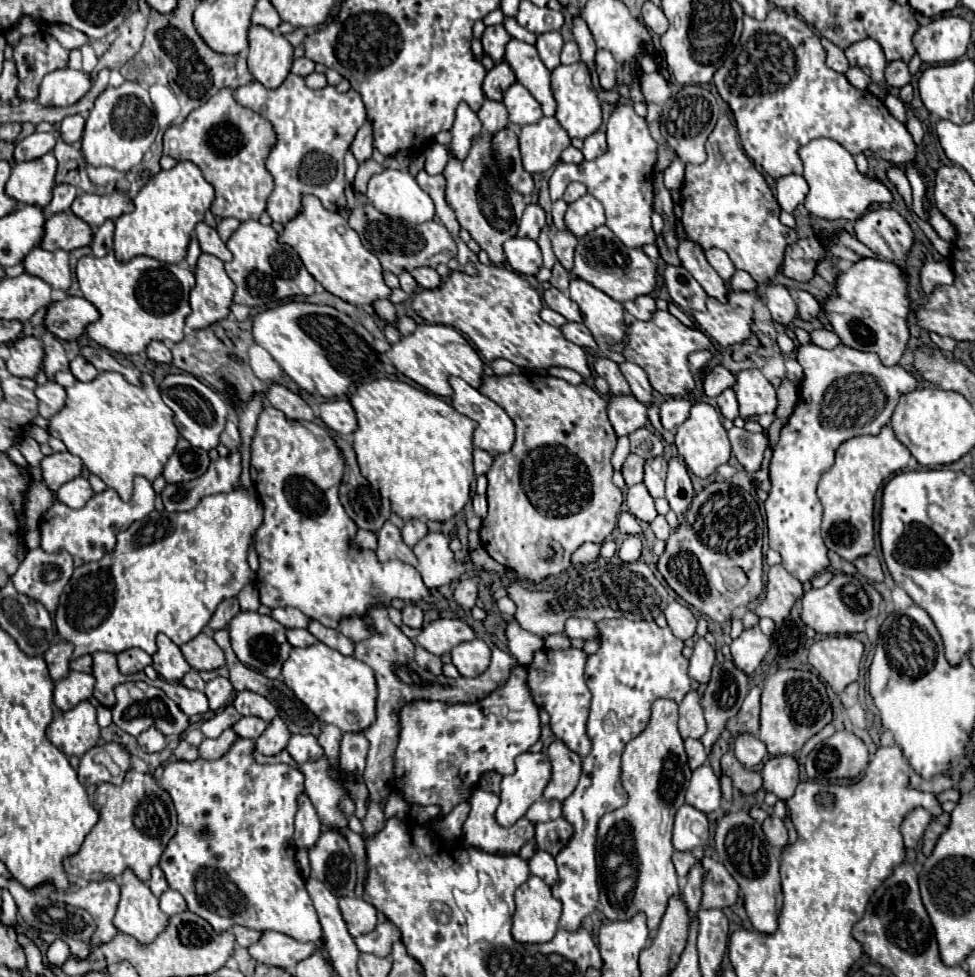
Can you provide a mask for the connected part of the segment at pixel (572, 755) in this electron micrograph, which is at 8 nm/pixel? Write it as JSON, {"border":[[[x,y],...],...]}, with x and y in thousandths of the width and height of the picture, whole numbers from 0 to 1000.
{"border":[[[568,757],[562,764],[560,774],[566,782],[566,796],[558,809],[558,817],[578,821],[593,802],[597,778],[591,770],[583,768],[583,764],[576,757]]]}

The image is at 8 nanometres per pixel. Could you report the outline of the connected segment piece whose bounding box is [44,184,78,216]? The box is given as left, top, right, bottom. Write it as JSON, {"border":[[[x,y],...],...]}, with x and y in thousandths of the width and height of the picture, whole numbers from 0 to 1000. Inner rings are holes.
{"border":[[[59,188],[59,190],[55,190],[55,203],[53,203],[53,207],[45,213],[47,221],[70,215],[78,201],[80,201],[80,194],[78,194],[76,190],[72,190],[72,188]]]}

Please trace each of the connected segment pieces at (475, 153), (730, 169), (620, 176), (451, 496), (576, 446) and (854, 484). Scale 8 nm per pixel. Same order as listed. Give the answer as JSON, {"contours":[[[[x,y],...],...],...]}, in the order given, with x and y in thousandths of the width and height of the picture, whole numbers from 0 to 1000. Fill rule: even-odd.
{"contours":[[[[505,137],[488,139],[478,164],[470,164],[466,158],[462,158],[453,180],[457,182],[457,207],[466,215],[472,233],[482,237],[482,242],[501,260],[505,270],[517,270],[519,262],[515,250],[521,244],[529,242],[539,207],[533,197],[527,197],[527,192],[523,192],[519,180],[511,176],[511,170],[507,168]]],[[[747,119],[736,121],[734,131],[726,139],[724,156],[726,156],[726,162],[722,168],[718,168],[718,170],[704,168],[704,180],[702,180],[702,188],[699,188],[699,197],[697,197],[699,199],[702,237],[706,240],[706,244],[716,248],[722,256],[732,254],[732,252],[743,256],[749,262],[751,270],[757,276],[767,278],[776,290],[788,290],[795,285],[798,274],[804,266],[806,252],[814,250],[814,246],[818,246],[818,242],[812,233],[804,231],[798,225],[800,211],[796,207],[796,201],[794,201],[792,192],[788,190],[788,186],[784,184],[784,180],[773,172],[769,162],[759,151],[757,141],[755,141],[755,131],[749,127]]],[[[634,106],[624,123],[624,154],[611,164],[597,168],[574,166],[564,182],[564,197],[578,197],[585,186],[596,186],[602,197],[619,209],[622,231],[644,252],[656,254],[671,250],[673,240],[667,229],[669,219],[669,182],[673,166],[673,143],[667,139],[665,127],[648,108]],[[601,174],[601,176],[591,176]]],[[[382,389],[369,393],[365,403],[359,407],[359,414],[367,428],[367,440],[363,442],[363,463],[370,485],[379,493],[382,499],[388,499],[394,510],[400,512],[402,524],[412,532],[433,530],[433,532],[462,532],[470,526],[482,510],[482,495],[486,491],[484,479],[484,442],[488,438],[486,430],[470,424],[453,407],[435,401],[427,395],[421,395],[412,389]]],[[[556,383],[494,385],[492,401],[507,409],[525,428],[529,452],[523,463],[511,465],[501,487],[501,526],[494,532],[492,555],[513,577],[525,581],[531,592],[552,598],[562,590],[576,588],[585,569],[599,555],[619,555],[632,540],[638,504],[628,495],[628,463],[632,442],[622,426],[622,409],[601,393],[587,395],[581,389]]],[[[907,436],[901,446],[878,446],[862,454],[855,477],[839,495],[839,510],[845,518],[843,551],[849,563],[874,575],[896,561],[896,508],[907,491],[929,479],[931,471],[931,459],[917,446],[913,436]]]]}

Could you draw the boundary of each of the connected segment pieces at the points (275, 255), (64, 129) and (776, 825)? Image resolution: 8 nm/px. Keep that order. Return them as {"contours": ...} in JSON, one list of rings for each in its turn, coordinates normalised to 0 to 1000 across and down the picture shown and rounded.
{"contours":[[[[252,225],[236,242],[232,252],[240,262],[236,268],[230,270],[232,280],[242,291],[240,311],[250,311],[261,315],[261,313],[271,313],[277,309],[291,307],[295,303],[322,301],[324,287],[312,274],[308,262],[295,250],[285,248],[285,237],[279,231],[271,231],[265,225]]],[[[76,117],[76,119],[70,119],[62,125],[62,141],[68,145],[68,147],[74,147],[78,143],[84,141],[84,135],[86,135],[86,121],[82,117]]],[[[790,835],[790,837],[786,837],[784,841],[782,841],[782,847],[784,847],[784,854],[786,854],[786,858],[788,858],[788,862],[792,864],[792,866],[796,866],[796,868],[802,868],[802,866],[806,866],[806,862],[808,862],[808,852],[806,852],[806,847],[804,847],[804,843],[802,843],[802,839],[798,837],[798,835]]]]}

